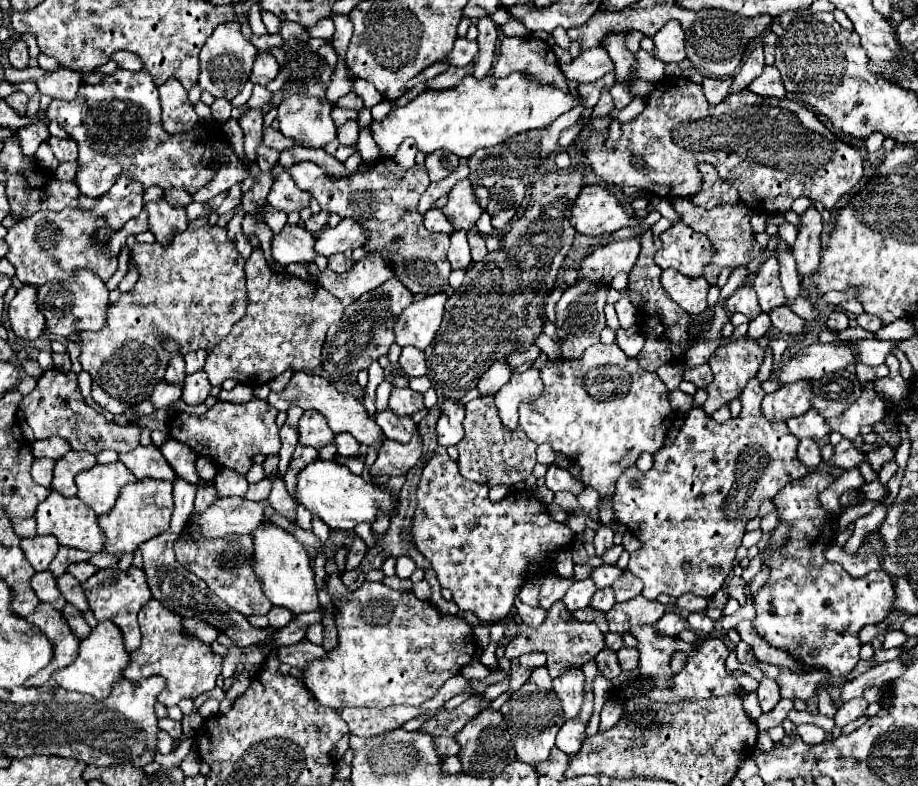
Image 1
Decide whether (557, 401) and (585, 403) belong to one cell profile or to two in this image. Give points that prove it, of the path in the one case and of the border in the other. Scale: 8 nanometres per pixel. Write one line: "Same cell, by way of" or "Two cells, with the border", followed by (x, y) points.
Same cell, by way of (571, 407)

